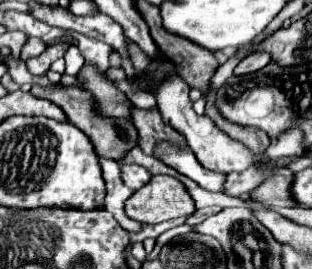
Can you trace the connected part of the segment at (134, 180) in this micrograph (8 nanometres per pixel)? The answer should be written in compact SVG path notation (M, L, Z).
M124 164L122 166L122 180L128 188L138 190L150 180L150 172L138 164Z

